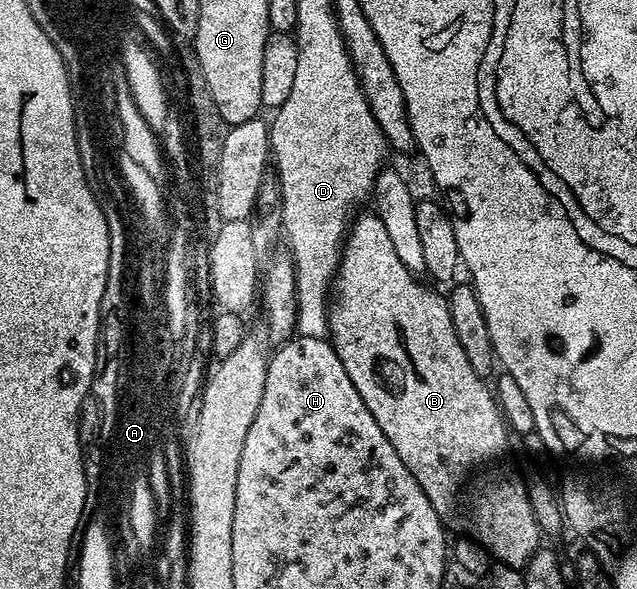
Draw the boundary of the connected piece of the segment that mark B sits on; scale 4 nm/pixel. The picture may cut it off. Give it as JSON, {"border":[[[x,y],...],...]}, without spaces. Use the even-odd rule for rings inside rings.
{"border":[[[368,211],[357,221],[355,218],[342,242],[340,263],[334,274],[334,296],[331,298],[328,311],[328,332],[332,346],[336,348],[338,359],[342,359],[342,367],[346,367],[346,375],[350,375],[350,383],[358,387],[358,395],[362,395],[362,403],[370,407],[370,415],[374,415],[378,427],[382,427],[382,435],[390,439],[390,447],[394,447],[394,451],[398,451],[398,459],[406,463],[406,471],[410,471],[410,475],[418,479],[418,487],[426,491],[426,499],[430,499],[430,507],[434,507],[434,511],[445,526],[449,530],[457,529],[460,535],[467,535],[473,541],[479,541],[497,562],[517,567],[523,566],[542,545],[540,541],[542,530],[536,521],[534,511],[530,511],[526,484],[521,478],[519,481],[516,477],[503,477],[500,473],[492,473],[488,478],[480,477],[480,473],[486,472],[507,451],[510,429],[500,413],[495,392],[490,388],[489,382],[476,374],[474,367],[470,367],[470,359],[466,359],[466,351],[462,351],[462,343],[458,343],[458,335],[454,333],[454,319],[450,319],[447,296],[443,292],[435,293],[431,289],[433,288],[431,284],[423,285],[420,280],[417,274],[410,272],[404,266],[402,259],[398,259],[398,254],[394,251],[394,243],[390,243],[390,235],[386,235],[386,227],[382,227],[382,219],[377,217],[375,212]]]}

